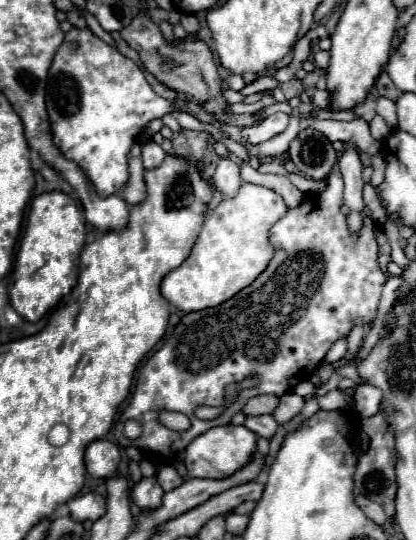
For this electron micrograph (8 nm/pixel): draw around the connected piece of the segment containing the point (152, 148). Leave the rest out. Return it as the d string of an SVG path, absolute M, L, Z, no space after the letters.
M149 141L147 145L143 145L143 165L145 165L145 169L155 169L157 165L161 165L163 159L165 159L165 151L161 149L161 145L157 145L155 141Z

